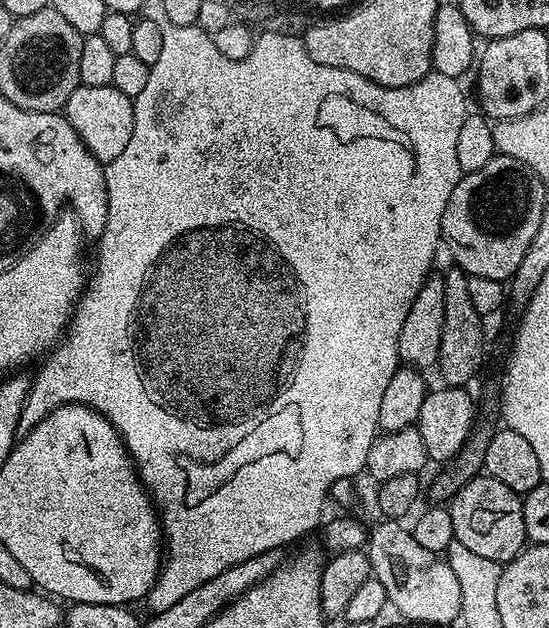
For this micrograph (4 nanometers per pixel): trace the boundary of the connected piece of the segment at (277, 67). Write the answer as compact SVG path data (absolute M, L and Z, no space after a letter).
M187 25L166 26L163 33L163 49L155 60L155 65L149 67L147 85L143 93L139 93L133 100L133 128L131 129L131 141L105 167L105 180L107 181L107 225L101 235L97 251L97 268L92 268L91 278L73 312L72 319L60 343L52 353L40 364L41 372L32 376L29 384L29 395L25 399L25 407L21 410L18 432L24 433L39 425L47 413L51 413L56 407L62 407L68 403L82 403L88 407L94 407L100 415L105 415L107 421L113 423L113 428L121 434L121 440L125 442L125 448L130 456L136 460L135 466L138 476L147 488L158 512L163 528L163 543L167 548L167 554L163 559L163 570L157 576L154 590L147 596L147 603L153 609L160 609L166 605L175 605L191 589L199 589L211 577L219 577L223 569L231 569L231 565L239 565L239 561L247 561L251 557L259 557L259 553L267 553L278 549L285 549L288 543L304 537L308 531L318 530L322 522L322 511L326 500L330 498L330 491L335 481L340 478L353 479L365 471L365 462L371 453L373 440L379 434L377 422L379 421L379 405L383 401L383 393L387 385L391 385L391 377L397 372L399 360L399 329L403 329L403 321L411 309L411 301L419 293L419 289L430 278L433 267L433 258L437 255L437 243L442 242L441 222L443 221L443 209L447 209L447 201L451 201L451 193L455 193L455 185L461 180L463 172L459 169L459 160L455 154L459 128L467 114L465 108L465 95L461 92L461 83L451 77L443 77L443 73L430 70L419 81L415 81L410 87L384 87L359 73L351 73L347 69L335 69L331 65L319 65L307 53L304 42L296 34L284 31L262 30L253 40L253 48L247 57L239 61L231 61L231 57L223 57L219 49L215 49L215 41L212 35L208 35L202 27Z

